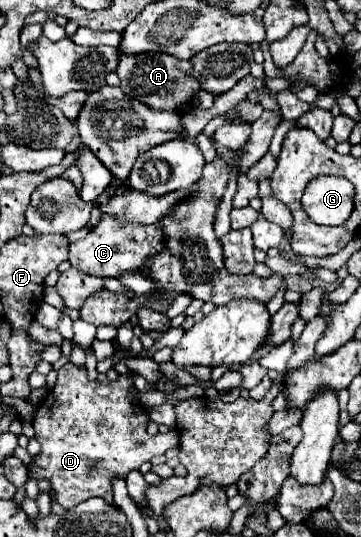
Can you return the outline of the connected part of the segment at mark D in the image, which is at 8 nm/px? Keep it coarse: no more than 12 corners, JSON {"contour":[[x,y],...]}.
{"contour":[[67,363],[35,413],[51,479],[73,509],[113,503],[111,479],[177,447],[149,437],[129,377]]}

